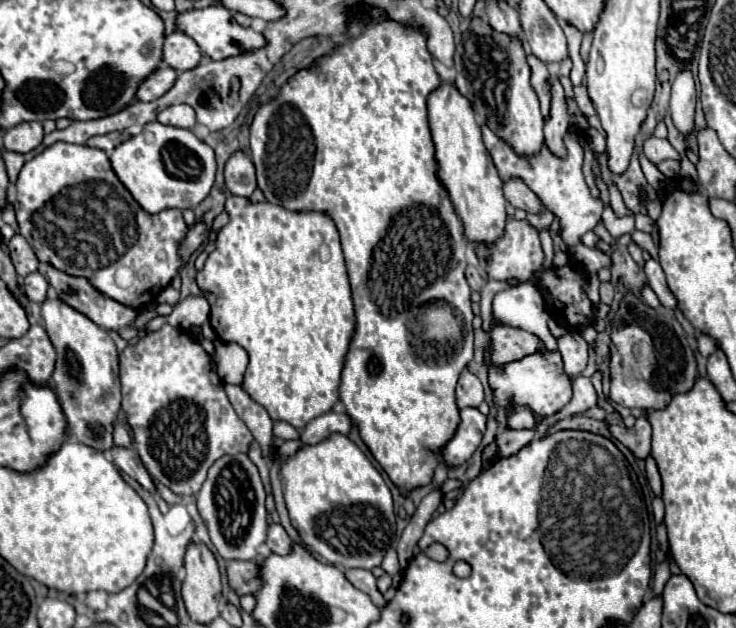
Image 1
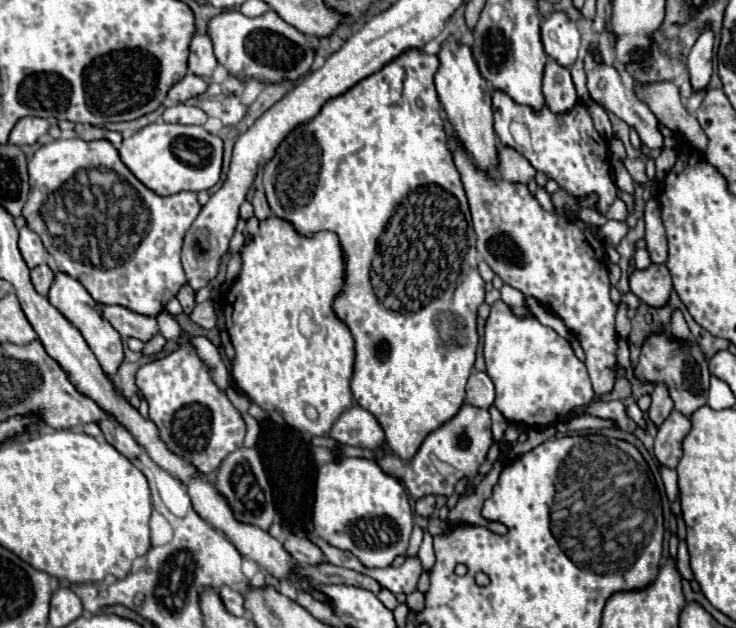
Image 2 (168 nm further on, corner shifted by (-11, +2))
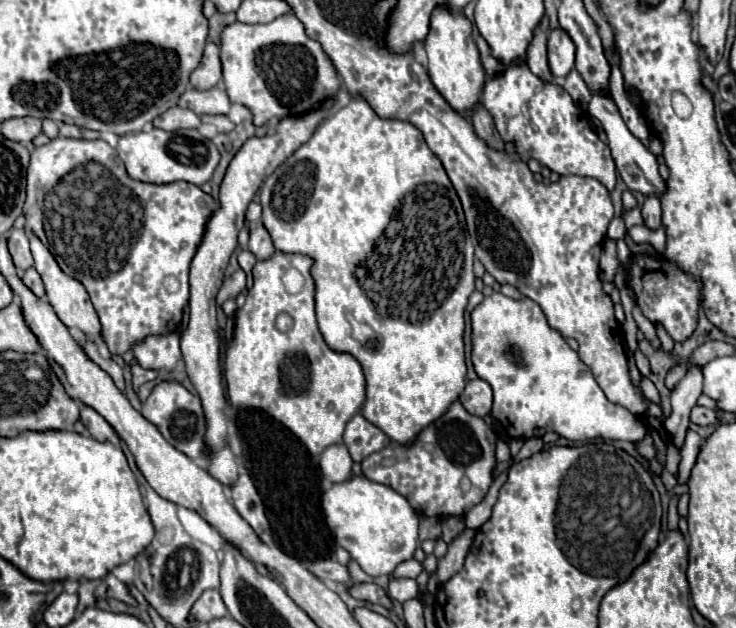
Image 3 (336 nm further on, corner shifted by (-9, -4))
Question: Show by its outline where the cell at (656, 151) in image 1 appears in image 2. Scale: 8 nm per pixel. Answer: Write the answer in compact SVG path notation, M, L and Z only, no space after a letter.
M590 54L584 56L584 66L586 66L586 74L588 74L588 92L590 92L592 100L598 102L602 108L614 112L614 114L616 114L618 118L622 118L628 126L632 126L632 128L640 134L640 140L642 140L644 146L648 146L650 150L654 150L654 148L662 150L662 148L664 148L664 136L662 136L662 132L660 132L660 122L658 122L658 118L652 114L652 110L650 110L642 100L638 100L638 96L634 94L632 88L626 88L626 86L622 84L622 78L620 78L618 70L616 70L612 64L606 64L606 62L596 64Z

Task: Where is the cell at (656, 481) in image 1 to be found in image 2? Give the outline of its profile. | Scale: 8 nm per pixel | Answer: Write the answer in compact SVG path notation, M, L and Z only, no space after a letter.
M672 410L668 420L660 426L654 442L654 454L662 466L666 468L678 466L682 454L682 440L684 434L688 434L688 430L690 430L690 420L684 414Z

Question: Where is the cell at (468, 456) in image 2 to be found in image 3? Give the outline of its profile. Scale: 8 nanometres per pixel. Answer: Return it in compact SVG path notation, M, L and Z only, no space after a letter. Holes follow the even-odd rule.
M456 400L438 420L420 430L410 444L390 442L362 460L362 472L368 480L402 494L420 516L464 516L486 496L492 484L494 448L496 436L488 424ZM464 478L470 482L468 490L462 488Z

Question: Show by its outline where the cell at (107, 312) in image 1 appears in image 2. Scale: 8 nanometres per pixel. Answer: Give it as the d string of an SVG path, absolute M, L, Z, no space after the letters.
M102 304L102 312L106 320L122 334L122 338L134 336L146 342L152 338L152 334L158 332L158 324L154 316L136 314L124 306L106 306L106 304Z

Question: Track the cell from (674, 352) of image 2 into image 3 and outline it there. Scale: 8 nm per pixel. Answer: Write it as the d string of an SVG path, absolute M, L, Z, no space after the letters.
M694 406L690 412L690 420L698 426L714 426L718 422L716 412L710 408L702 408L702 406Z

